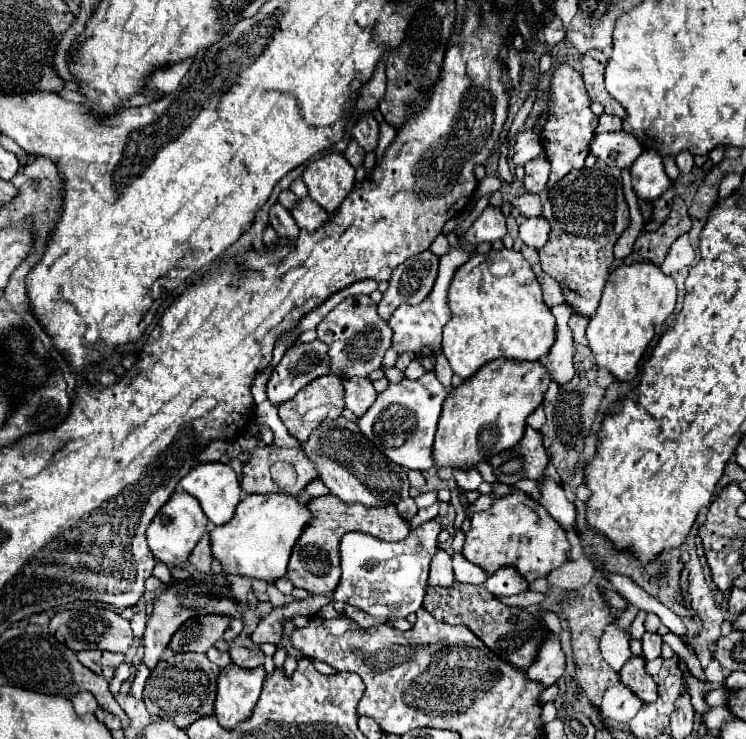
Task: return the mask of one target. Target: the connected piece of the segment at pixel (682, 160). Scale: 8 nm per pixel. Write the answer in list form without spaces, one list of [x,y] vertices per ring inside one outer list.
[[[682,150],[680,154],[676,154],[676,166],[680,168],[682,174],[688,174],[692,168],[694,168],[694,160],[692,160],[692,154],[688,150]]]

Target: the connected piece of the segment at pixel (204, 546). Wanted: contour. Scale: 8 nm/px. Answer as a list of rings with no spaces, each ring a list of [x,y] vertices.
[[[204,534],[196,544],[194,552],[190,554],[190,564],[194,564],[200,572],[210,572],[212,564],[212,550],[210,550],[210,536]]]

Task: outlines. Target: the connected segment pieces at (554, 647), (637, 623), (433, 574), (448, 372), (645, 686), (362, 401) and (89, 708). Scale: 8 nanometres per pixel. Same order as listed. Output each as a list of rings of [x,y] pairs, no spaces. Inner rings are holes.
[[[546,630],[546,636],[538,648],[536,660],[526,670],[526,676],[530,680],[540,682],[544,688],[556,684],[556,680],[564,674],[564,652],[560,648],[558,634]]]
[[[640,610],[637,617],[633,621],[630,627],[630,634],[633,638],[641,639],[646,632],[644,628],[644,621],[646,619],[647,612]]]
[[[440,548],[430,562],[428,584],[448,588],[448,586],[452,586],[452,582],[454,582],[454,578],[452,578],[452,556]]]
[[[438,352],[436,354],[436,366],[434,366],[434,372],[436,372],[436,376],[440,378],[440,382],[450,390],[450,378],[452,378],[452,368],[448,366],[448,360],[442,356],[442,352]]]
[[[632,656],[620,670],[620,680],[642,700],[642,702],[654,702],[656,700],[656,682],[644,668],[642,656]]]
[[[344,378],[342,384],[346,408],[354,412],[356,418],[360,418],[364,410],[368,410],[368,406],[372,406],[372,402],[376,400],[376,390],[372,382],[366,378]]]
[[[78,692],[78,694],[74,694],[74,696],[70,698],[70,702],[72,702],[76,714],[96,712],[96,708],[98,708],[96,698],[92,698],[92,694],[88,694],[88,692]]]

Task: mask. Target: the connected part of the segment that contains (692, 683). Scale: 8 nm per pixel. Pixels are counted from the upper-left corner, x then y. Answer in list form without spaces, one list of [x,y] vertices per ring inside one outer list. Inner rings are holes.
[[[678,658],[678,666],[682,670],[682,676],[684,676],[684,682],[688,686],[688,692],[692,696],[692,706],[696,712],[700,712],[702,716],[708,712],[708,704],[704,702],[704,692],[712,690],[712,688],[723,688],[725,686],[725,680],[722,683],[700,682],[698,678],[694,678],[686,666],[686,662],[682,658]]]

